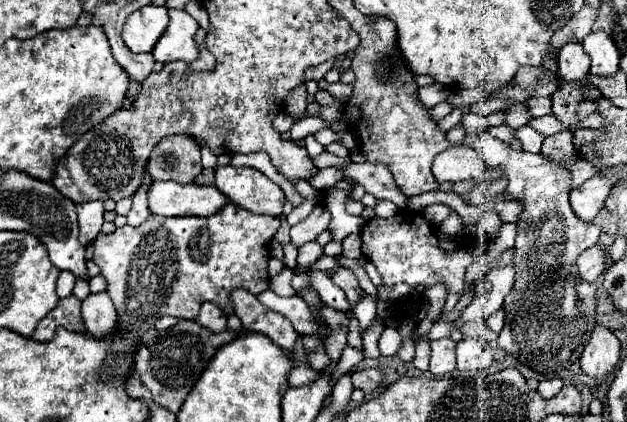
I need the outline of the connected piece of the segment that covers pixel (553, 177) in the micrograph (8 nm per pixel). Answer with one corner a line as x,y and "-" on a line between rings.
466,133
462,145
474,147
490,169
500,167
502,177
510,181
506,189
508,197
524,205
516,221
516,281
504,299
506,319
498,337
498,347
544,377
556,377
580,357
594,327
596,285
580,277
576,259
582,251
596,245
602,229
574,217
568,203
572,191
572,175
568,169
556,167
540,155
514,151
488,133

